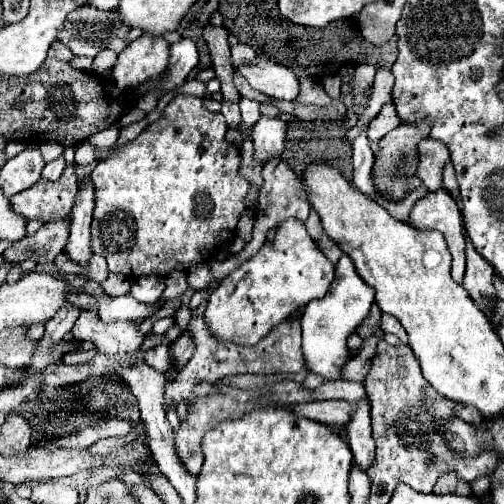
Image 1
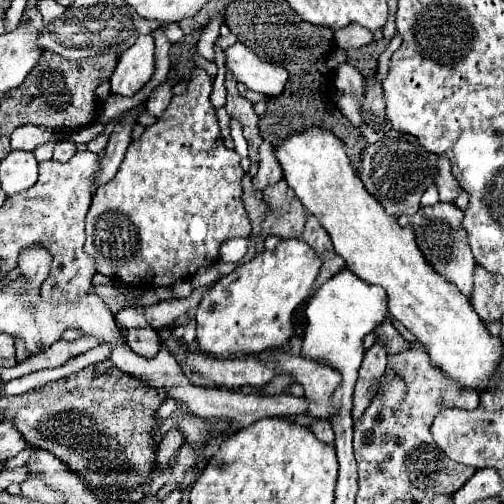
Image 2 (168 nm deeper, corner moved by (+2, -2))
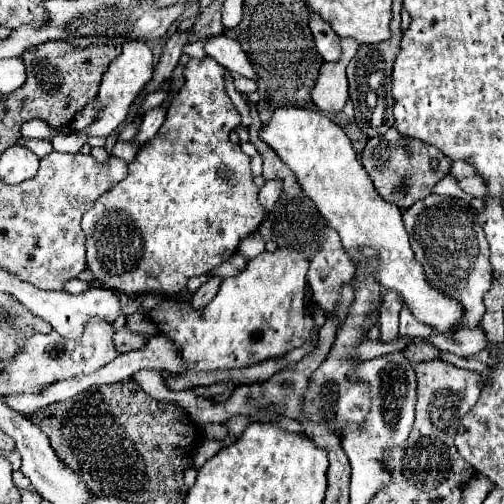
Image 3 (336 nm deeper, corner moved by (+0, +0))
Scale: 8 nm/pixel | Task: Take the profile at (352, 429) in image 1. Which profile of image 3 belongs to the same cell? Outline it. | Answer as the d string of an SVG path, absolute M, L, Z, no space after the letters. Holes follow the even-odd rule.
M387 290L381 310L379 310L379 328L381 328L381 342L391 342L399 336L397 326L399 326L399 312L401 312L403 300L397 296L397 292Z

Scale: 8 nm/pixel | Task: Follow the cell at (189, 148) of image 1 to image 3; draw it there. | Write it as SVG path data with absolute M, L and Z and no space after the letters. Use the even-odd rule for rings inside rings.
M209 56L205 58L191 58L185 66L185 84L183 88L173 96L169 110L167 110L167 118L163 122L163 126L159 128L159 132L155 134L155 138L151 142L147 142L143 148L139 148L135 160L129 164L129 174L125 180L117 182L109 192L105 192L95 206L83 216L81 220L81 228L87 236L85 240L85 248L87 248L87 270L91 270L93 280L97 284L101 284L103 288L109 290L117 290L117 292L125 292L125 294L143 294L143 292L157 292L157 294L181 294L187 288L187 280L191 276L201 276L211 272L213 268L217 268L221 262L225 262L233 252L237 252L239 242L257 232L259 224L265 218L265 210L259 204L257 196L259 196L259 188L253 184L253 172L251 172L251 158L247 154L243 154L239 144L233 144L229 140L229 132L233 128L237 128L241 124L241 114L237 112L237 108L233 106L231 98L225 92L225 68L221 64L217 64L217 60L211 60Z

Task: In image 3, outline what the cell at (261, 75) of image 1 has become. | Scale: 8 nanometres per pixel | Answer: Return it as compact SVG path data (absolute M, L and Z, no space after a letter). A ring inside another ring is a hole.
M223 34L213 36L205 42L205 52L207 52L207 56L211 56L219 64L223 64L227 70L255 80L255 70L253 70L251 62L247 60L247 54L241 50L241 46L235 40L231 40Z

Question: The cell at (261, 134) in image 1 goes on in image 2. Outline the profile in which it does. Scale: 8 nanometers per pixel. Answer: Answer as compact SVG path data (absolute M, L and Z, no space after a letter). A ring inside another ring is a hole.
M263 140L263 144L259 146L259 170L253 176L253 188L263 190L267 184L275 184L281 178L283 178L283 170L275 158L273 144Z

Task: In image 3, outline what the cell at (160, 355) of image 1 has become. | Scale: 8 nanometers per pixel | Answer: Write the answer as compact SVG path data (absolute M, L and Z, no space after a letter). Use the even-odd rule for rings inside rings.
M121 328L119 332L113 334L113 344L117 348L117 352L131 352L131 350L139 350L145 344L145 338L131 334L127 328Z

